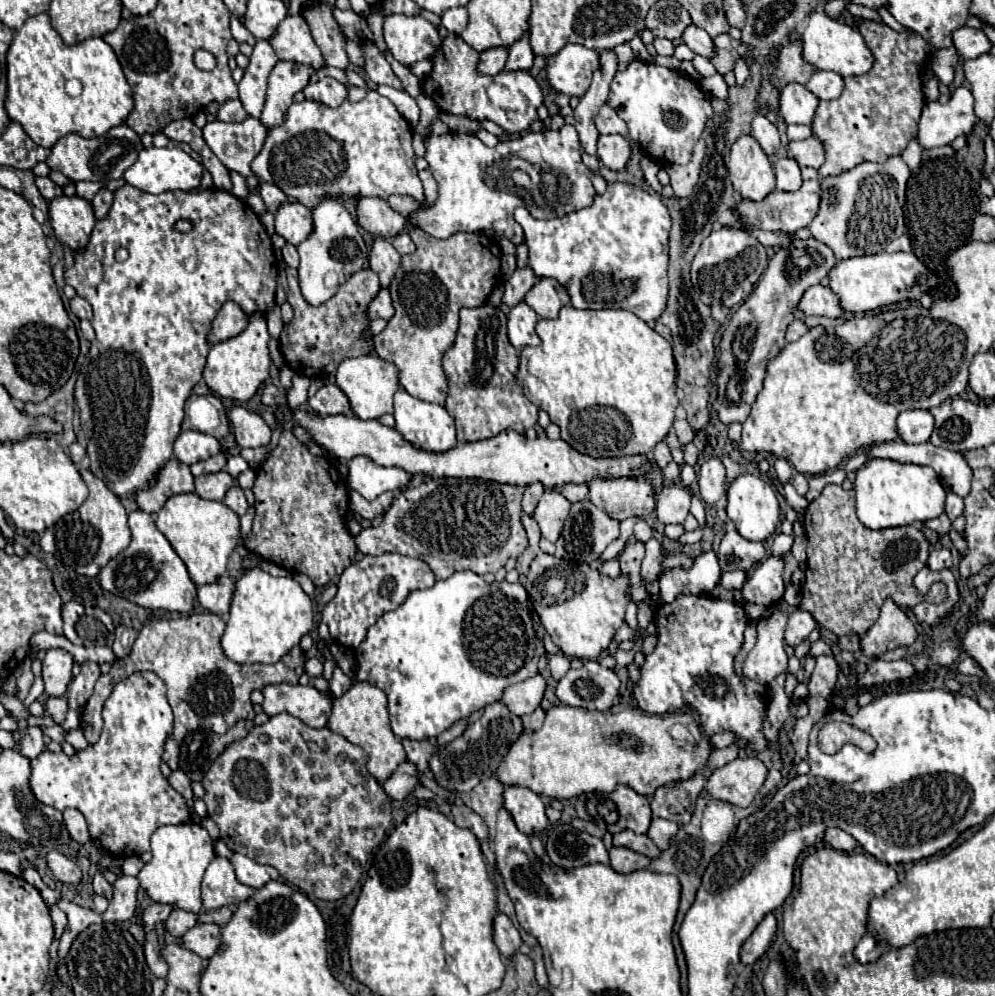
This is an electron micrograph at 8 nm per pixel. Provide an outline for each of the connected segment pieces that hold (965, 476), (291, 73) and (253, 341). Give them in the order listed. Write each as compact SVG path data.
M894 440L894 442L884 442L880 446L872 446L868 454L872 458L888 458L902 464L930 466L944 480L944 484L958 496L964 498L970 492L972 470L968 468L960 452L938 448L930 442L906 444L902 440Z
M278 62L268 78L268 94L266 94L266 106L260 116L260 122L272 130L274 126L280 126L284 122L284 114L290 108L294 94L298 90L304 90L310 76L316 70L304 64L294 62Z
M254 314L250 318L248 328L242 334L214 344L208 352L204 366L204 380L212 388L212 392L218 394L220 398L232 398L238 402L250 400L258 392L258 388L268 380L270 370L268 342L270 334L266 330L266 320L260 314Z

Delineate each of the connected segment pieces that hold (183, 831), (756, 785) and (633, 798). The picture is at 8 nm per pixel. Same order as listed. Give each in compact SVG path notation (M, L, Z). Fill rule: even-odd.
M184 822L176 826L160 826L152 834L152 860L144 864L138 874L140 886L148 892L154 902L170 904L174 908L182 908L198 914L202 908L200 882L214 858L214 844L208 836L206 828L196 822Z
M736 758L712 772L706 782L706 790L716 800L746 808L764 784L766 774L768 770L758 758Z
M618 786L612 794L608 794L608 798L616 804L616 812L618 812L618 822L614 824L612 834L622 830L632 830L636 834L648 832L652 812L646 796L636 794L628 786Z

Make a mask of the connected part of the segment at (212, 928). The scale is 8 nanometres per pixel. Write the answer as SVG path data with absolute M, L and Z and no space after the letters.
M196 924L192 930L188 930L182 936L182 942L188 950L196 952L200 958L208 960L216 954L220 942L222 942L222 934L220 934L220 926L218 924Z

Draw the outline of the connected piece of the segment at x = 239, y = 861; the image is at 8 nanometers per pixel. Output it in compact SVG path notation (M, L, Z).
M232 854L230 858L236 876L242 884L250 886L250 888L262 888L266 886L270 880L278 880L278 872L272 866L262 866L256 860L244 856L244 854Z

